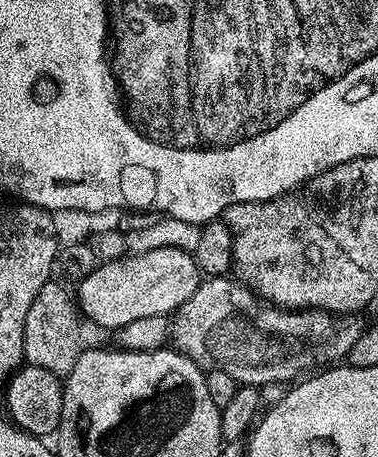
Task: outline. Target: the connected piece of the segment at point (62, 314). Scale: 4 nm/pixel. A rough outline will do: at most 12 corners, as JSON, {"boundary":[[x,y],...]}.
{"boundary":[[41,285],[23,326],[27,363],[66,377],[81,350],[76,300]]}

